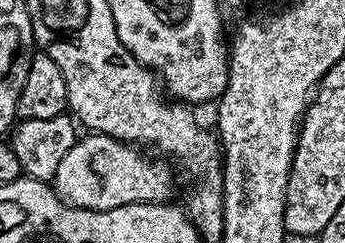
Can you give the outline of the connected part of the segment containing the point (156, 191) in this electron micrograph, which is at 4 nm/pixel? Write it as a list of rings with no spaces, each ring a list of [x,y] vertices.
[[[87,134],[87,137],[76,139],[73,150],[61,158],[61,166],[57,166],[57,174],[53,187],[66,203],[77,208],[88,208],[94,212],[113,210],[117,206],[126,204],[146,204],[148,202],[163,202],[168,199],[171,192],[171,172],[162,164],[164,161],[150,160],[138,147],[126,144],[112,136]]]

